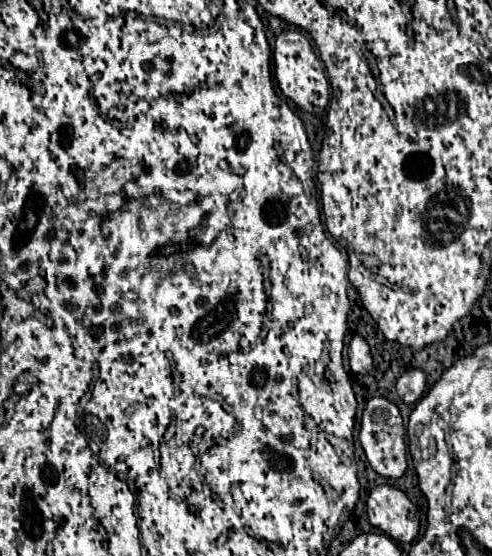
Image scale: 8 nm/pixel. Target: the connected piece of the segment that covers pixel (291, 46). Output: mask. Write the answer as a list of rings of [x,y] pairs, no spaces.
[[[282,32],[276,38],[276,46],[274,46],[274,64],[276,64],[276,80],[280,90],[296,102],[296,106],[300,106],[306,112],[322,112],[330,100],[328,94],[328,80],[324,76],[324,68],[322,62],[316,58],[310,42],[306,40],[306,36],[302,32]]]

